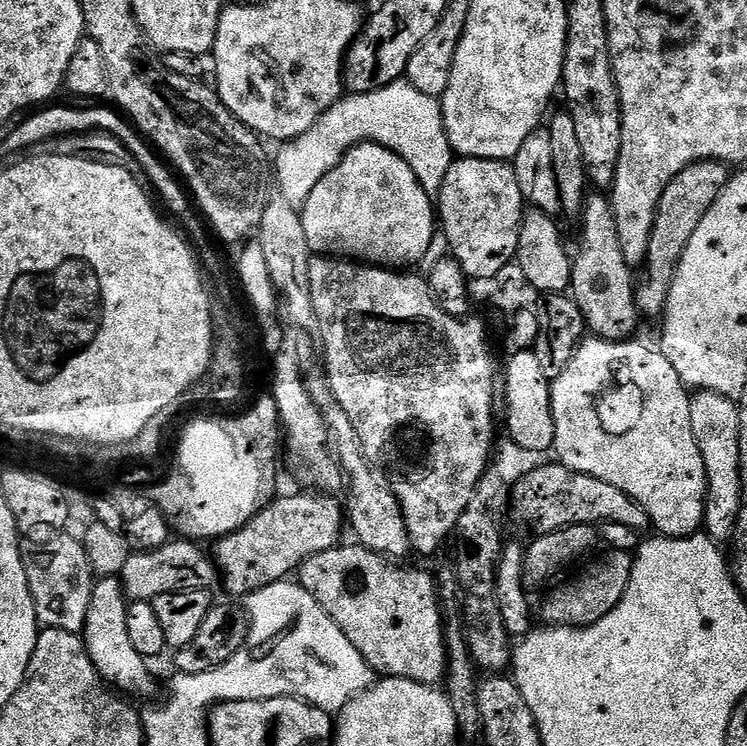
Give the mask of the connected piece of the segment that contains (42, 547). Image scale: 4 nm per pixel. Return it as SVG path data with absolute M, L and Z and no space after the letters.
M57 534L46 540L20 541L20 553L22 554L22 566L26 570L26 582L30 586L30 594L34 602L37 621L44 628L57 628L77 634L83 633L86 626L86 614L90 610L90 598L94 587L94 573L90 562L86 558L86 550L79 539L76 540L69 534Z

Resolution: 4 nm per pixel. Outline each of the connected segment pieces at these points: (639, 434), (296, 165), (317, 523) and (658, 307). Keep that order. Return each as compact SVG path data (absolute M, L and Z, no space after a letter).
M585 338L576 347L574 358L558 374L556 380L551 381L552 386L552 413L554 414L554 456L559 463L570 470L590 474L590 478L602 478L602 482L610 482L610 486L618 486L622 494L630 494L642 510L646 510L651 527L657 528L659 535L664 538L679 538L682 536L697 535L704 526L704 503L708 493L706 470L702 462L702 454L698 444L694 442L694 430L690 430L690 392L678 378L678 370L666 362L664 353L655 347L647 348L644 344L635 344L635 339L627 340L602 340L599 338Z
M401 78L395 80L390 86L382 86L373 92L357 96L345 95L336 101L333 108L326 110L326 114L322 114L318 122L314 122L314 126L306 130L306 134L287 141L281 147L284 149L274 156L274 180L275 183L276 180L280 183L279 195L284 196L286 202L290 202L290 206L298 210L303 209L314 186L318 186L320 179L330 174L330 170L334 170L334 166L341 158L357 144L381 144L386 150L398 154L398 158L402 158L402 162L406 162L406 166L414 170L414 178L418 178L422 190L426 190L426 194L433 198L439 197L442 182L446 178L446 170L450 170L454 159L452 147L446 138L444 109L441 101L430 94L422 94L422 90L414 90L414 86L408 83L407 79Z
M308 494L312 496L284 496L273 499L250 522L246 522L237 532L228 536L219 537L215 541L216 552L214 559L218 569L222 588L240 598L246 598L254 590L262 590L279 580L289 579L299 569L300 564L306 558L314 554L322 554L326 550L337 547L341 543L340 531L346 528L346 512L336 501L332 494Z
M709 158L686 166L686 170L682 170L666 186L656 207L648 259L639 273L636 284L636 310L641 317L663 317L666 298L674 282L674 274L678 270L682 250L686 250L686 242L690 242L694 230L698 230L698 222L706 218L706 210L714 206L714 198L718 198L722 186L726 186L729 175L730 168L727 163L716 158Z

